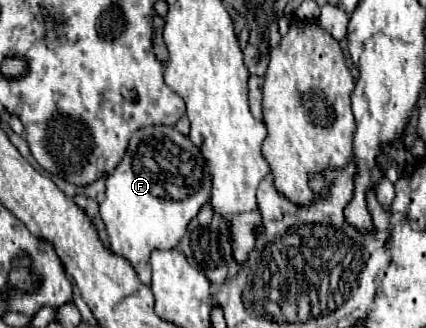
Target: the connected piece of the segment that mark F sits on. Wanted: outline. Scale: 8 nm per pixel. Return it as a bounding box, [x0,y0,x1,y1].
[101,125,211,285]

